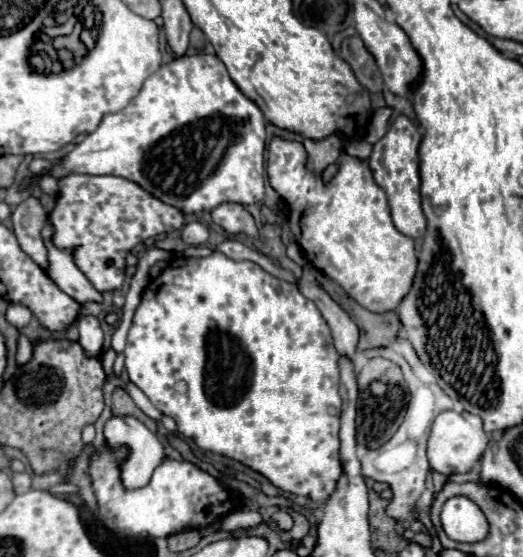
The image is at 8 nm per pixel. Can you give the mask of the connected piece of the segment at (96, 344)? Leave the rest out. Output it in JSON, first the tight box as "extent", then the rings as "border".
{"extent":[78,315,104,355],"border":[[[84,315],[78,319],[78,329],[80,329],[80,345],[88,355],[98,355],[104,343],[102,327],[100,321],[94,315]]]}

